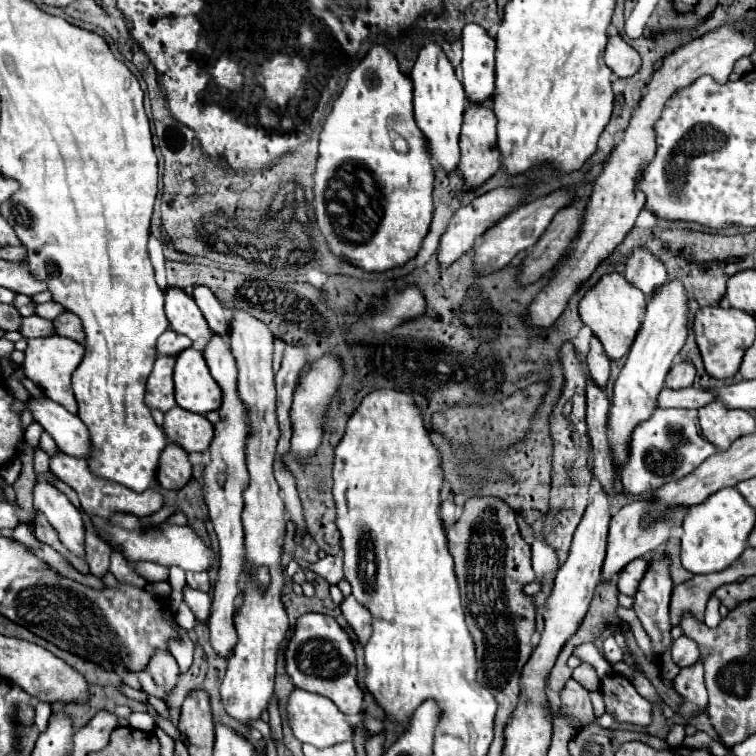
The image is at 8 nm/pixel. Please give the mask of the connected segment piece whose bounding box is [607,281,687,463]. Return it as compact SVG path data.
M669 281L661 289L655 291L653 297L647 301L647 313L641 331L637 333L637 339L629 351L627 363L621 369L615 389L613 389L613 399L611 399L611 409L609 409L609 445L611 451L617 459L617 463L623 463L627 459L627 443L631 443L631 431L647 421L651 413L657 409L657 397L663 389L663 381L667 371L671 369L671 363L679 355L683 343L687 337L687 295L685 287L681 281Z

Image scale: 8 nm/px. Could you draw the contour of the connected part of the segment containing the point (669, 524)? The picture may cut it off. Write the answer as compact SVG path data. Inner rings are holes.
M641 499L641 501L633 501L629 505L625 505L621 511L617 511L613 517L611 517L611 523L609 523L609 537L607 537L607 555L605 555L605 561L603 561L603 573L601 573L601 581L611 581L611 579L617 579L617 575L623 571L625 565L629 565L633 559L639 559L643 557L645 553L653 551L655 547L659 547L661 543L665 543L669 539L669 533L673 527L681 527L681 521L687 513L687 507L681 507L681 509L675 509L675 511L667 511L667 517L665 519L659 519L655 521L653 525L649 527L643 527L643 515L647 513L649 509L649 501L647 499Z

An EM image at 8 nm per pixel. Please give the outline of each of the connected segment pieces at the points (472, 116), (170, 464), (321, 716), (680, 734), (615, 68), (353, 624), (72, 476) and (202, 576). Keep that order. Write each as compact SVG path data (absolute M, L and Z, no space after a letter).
M469 105L463 115L463 127L461 127L461 161L459 161L459 173L465 183L465 191L475 191L481 187L489 177L493 177L501 167L501 155L497 149L497 133L495 133L495 115L489 109L489 105Z
M167 443L159 459L157 481L163 489L181 489L191 481L191 463L183 447Z
M293 689L287 703L287 719L289 719L289 727L293 729L293 735L301 743L309 743L313 747L331 747L343 741L353 741L355 729L345 721L345 715L329 699L319 697L315 693Z
M673 725L671 731L669 731L669 737L667 737L667 743L669 747L677 747L683 743L683 737L685 737L685 729L683 725Z
M619 35L609 37L607 49L605 49L605 63L621 79L635 75L641 67L639 53L631 45L627 45L625 39Z
M353 595L343 601L341 611L343 611L345 621L349 623L349 627L357 635L357 641L361 645L365 645L369 641L369 635L371 635L371 613L365 607L357 605L357 601L355 601Z
M57 451L51 457L51 471L63 479L69 487L73 487L79 495L81 507L87 515L99 515L103 519L109 519L111 515L115 515L115 511L123 511L123 513L131 513L131 515L139 515L139 517L147 517L157 513L163 507L163 495L155 489L147 489L145 493L135 493L127 487L119 487L119 483L107 483L103 479L97 479L95 475L91 475L87 461L85 459L75 459L71 455L65 455L63 451Z
M186 572L186 584L191 589L197 589L197 591L209 591L211 589L211 581L209 581L209 575L207 572Z

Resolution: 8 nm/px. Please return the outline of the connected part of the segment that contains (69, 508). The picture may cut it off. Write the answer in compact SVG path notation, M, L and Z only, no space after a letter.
M39 479L33 487L33 505L47 517L47 521L57 529L61 543L81 559L85 557L85 527L81 513L73 503L51 483Z

